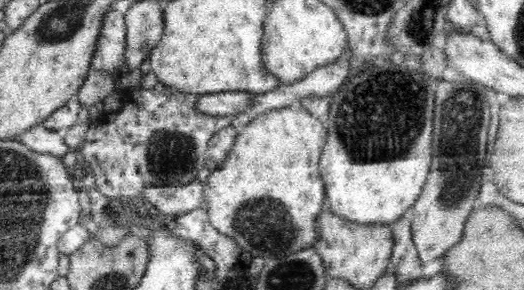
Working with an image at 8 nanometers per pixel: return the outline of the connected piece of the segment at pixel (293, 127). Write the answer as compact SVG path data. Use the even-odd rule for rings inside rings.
M292 105L253 115L253 120L247 124L238 132L223 162L209 173L204 183L196 177L180 187L150 187L144 191L145 197L164 215L178 216L206 205L212 225L220 233L230 235L245 251L250 251L252 257L279 258L314 245L318 242L316 220L327 199L326 184L319 168L324 145L328 142L325 121L304 107Z

